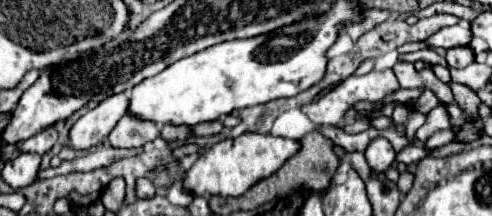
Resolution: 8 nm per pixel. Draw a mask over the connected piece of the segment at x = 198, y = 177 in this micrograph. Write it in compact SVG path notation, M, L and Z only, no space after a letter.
M245 132L239 138L227 138L217 142L213 148L209 148L207 156L199 156L195 164L187 170L183 184L195 196L203 196L207 192L219 196L241 196L259 180L275 174L285 164L285 160L289 160L293 154L299 152L299 148L301 142L293 138Z

